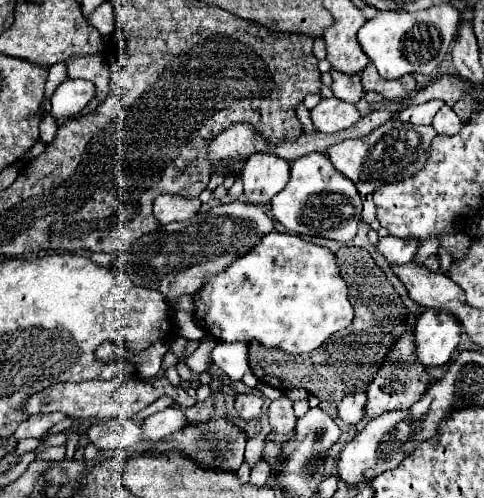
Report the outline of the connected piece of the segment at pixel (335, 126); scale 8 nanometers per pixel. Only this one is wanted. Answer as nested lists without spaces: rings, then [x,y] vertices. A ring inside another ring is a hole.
[[[322,98],[322,102],[310,110],[310,118],[316,130],[332,134],[354,126],[360,120],[360,114],[354,104],[338,102],[336,98]]]

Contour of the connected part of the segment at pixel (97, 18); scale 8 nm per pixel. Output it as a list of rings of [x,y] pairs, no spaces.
[[[102,2],[90,16],[88,16],[88,24],[92,28],[96,28],[102,36],[108,36],[114,32],[114,8],[108,2]]]

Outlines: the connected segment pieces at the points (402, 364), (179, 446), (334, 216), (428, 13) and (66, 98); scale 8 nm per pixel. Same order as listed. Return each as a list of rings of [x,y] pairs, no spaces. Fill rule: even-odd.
[[[406,326],[404,334],[396,340],[396,346],[392,346],[392,352],[388,352],[388,358],[384,358],[384,366],[380,366],[380,370],[372,378],[372,384],[368,384],[368,390],[366,390],[368,400],[366,400],[364,416],[376,418],[384,412],[392,412],[400,408],[406,410],[408,406],[418,402],[420,394],[424,394],[428,386],[432,386],[432,378],[426,374],[426,368],[418,362],[412,326]]]
[[[218,418],[218,420],[206,420],[206,422],[198,422],[198,424],[188,424],[182,430],[166,436],[164,440],[152,444],[146,452],[148,454],[166,454],[166,452],[182,452],[184,456],[196,460],[198,466],[210,468],[210,470],[238,470],[242,460],[244,460],[244,446],[246,446],[246,434],[244,430],[226,420],[226,418]]]
[[[312,152],[304,158],[292,162],[290,180],[282,192],[278,192],[272,202],[272,216],[292,234],[300,236],[318,236],[338,242],[350,242],[360,224],[362,214],[362,200],[356,186],[332,168],[332,162],[326,154]]]
[[[440,4],[420,12],[378,12],[378,16],[358,30],[358,42],[382,78],[394,80],[416,72],[432,74],[448,54],[458,32],[458,24],[460,12],[452,4]]]
[[[64,80],[54,96],[52,96],[52,116],[56,120],[60,118],[68,118],[68,116],[74,116],[78,114],[92,98],[94,98],[96,90],[94,90],[94,84],[88,82],[88,80]]]

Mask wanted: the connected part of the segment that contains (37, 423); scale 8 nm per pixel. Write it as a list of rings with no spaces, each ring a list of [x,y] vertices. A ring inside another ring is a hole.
[[[61,412],[38,414],[35,417],[34,415],[31,415],[18,426],[16,432],[12,435],[12,438],[16,438],[18,441],[26,438],[38,439],[53,425],[65,418],[66,415]]]

